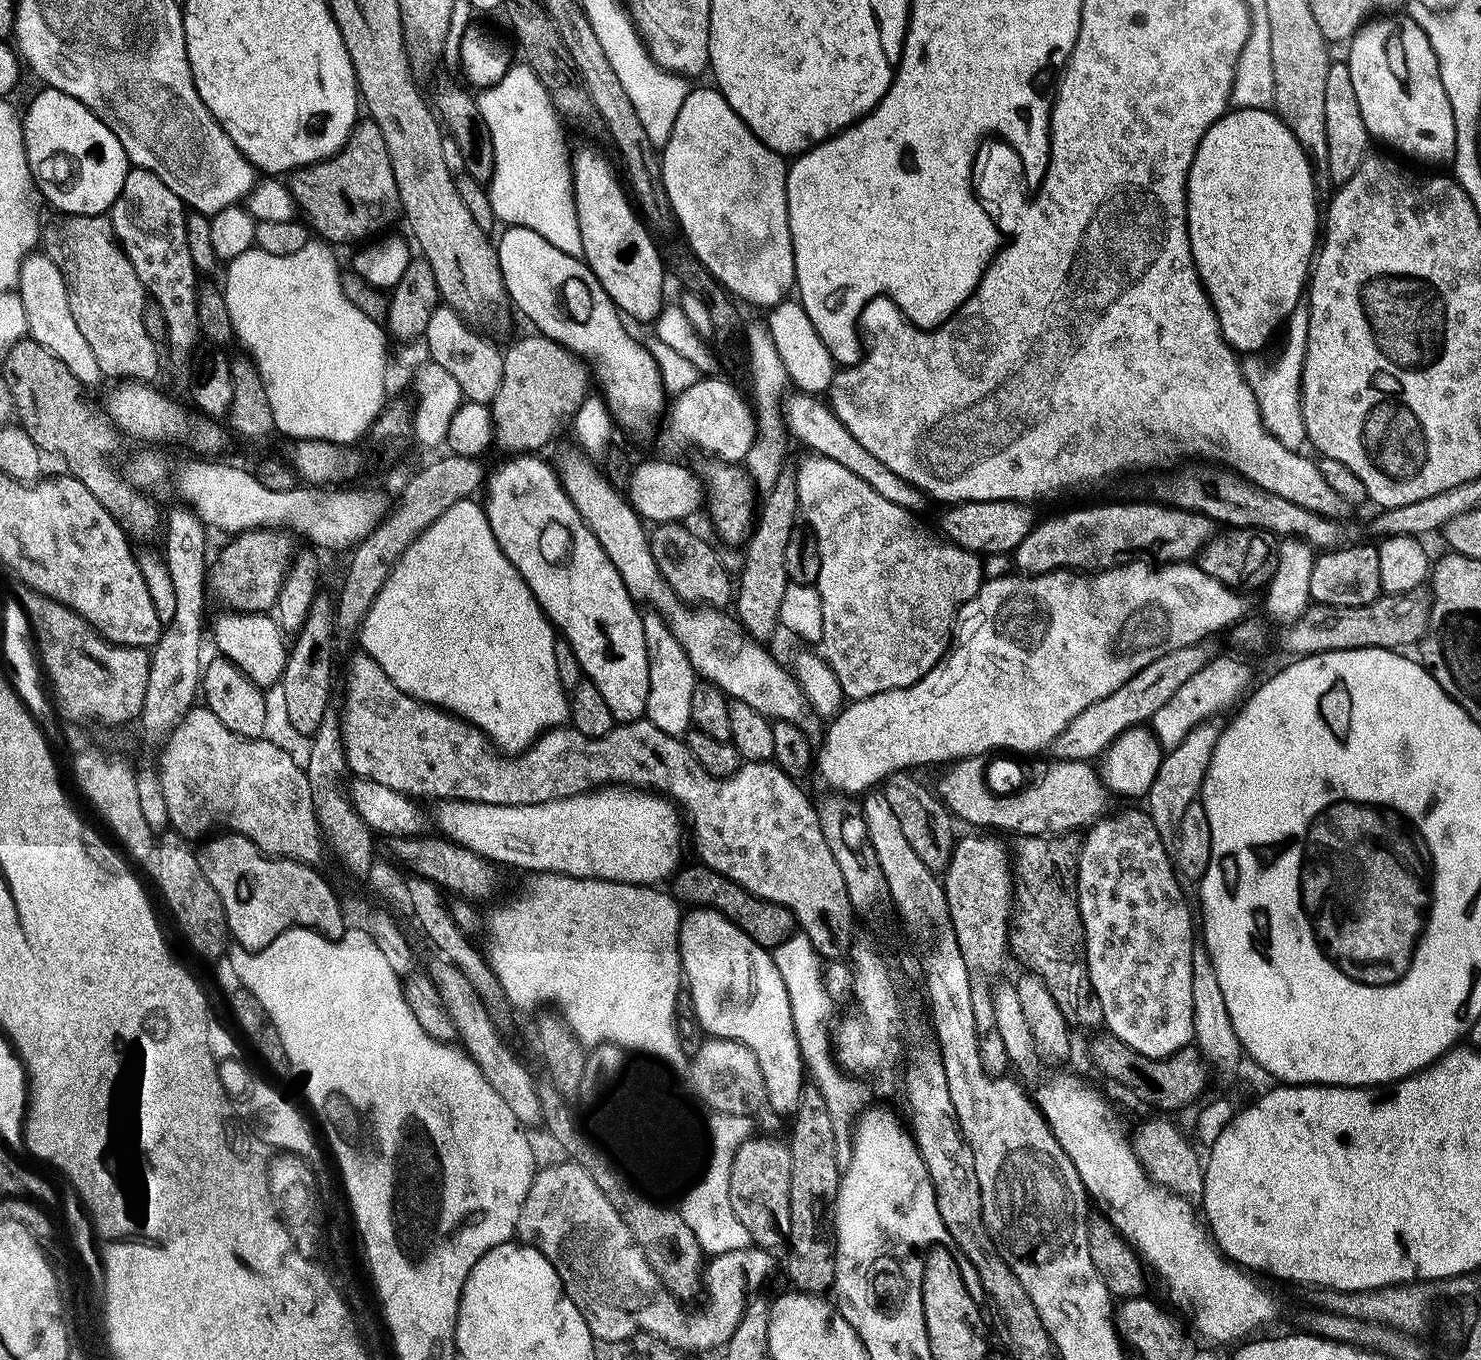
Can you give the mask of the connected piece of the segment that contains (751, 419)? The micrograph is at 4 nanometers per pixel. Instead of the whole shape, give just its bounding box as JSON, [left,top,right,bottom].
[662,378,756,461]

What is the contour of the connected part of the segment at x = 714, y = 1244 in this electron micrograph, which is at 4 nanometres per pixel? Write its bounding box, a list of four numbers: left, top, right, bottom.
[678,1114,753,1256]

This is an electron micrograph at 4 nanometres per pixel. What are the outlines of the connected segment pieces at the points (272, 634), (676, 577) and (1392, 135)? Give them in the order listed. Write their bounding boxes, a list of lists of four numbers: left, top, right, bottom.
[[210,610,290,688],[648,523,734,609],[1346,14,1456,165]]

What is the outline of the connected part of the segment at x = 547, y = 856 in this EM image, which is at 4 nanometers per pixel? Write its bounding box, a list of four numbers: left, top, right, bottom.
[435,786,686,886]

